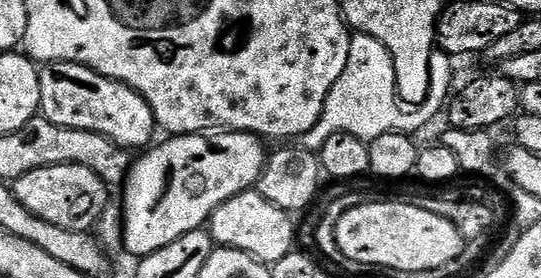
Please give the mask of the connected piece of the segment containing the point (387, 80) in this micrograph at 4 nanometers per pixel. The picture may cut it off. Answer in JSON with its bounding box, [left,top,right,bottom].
[298,34,452,153]

